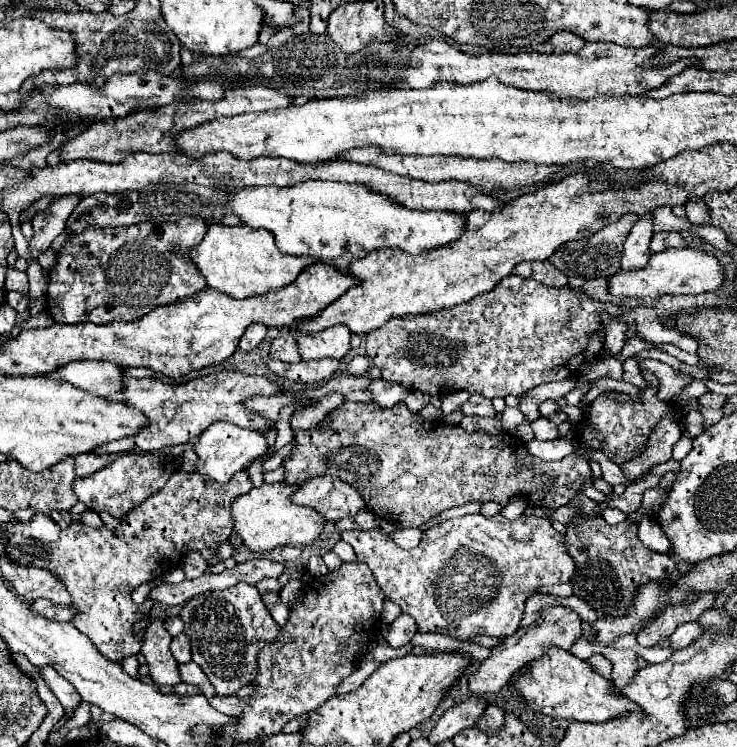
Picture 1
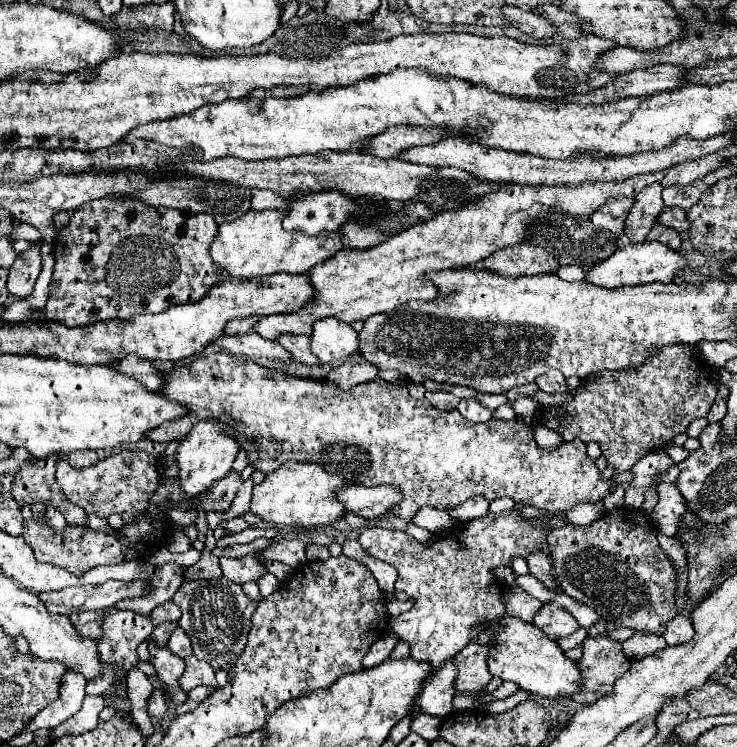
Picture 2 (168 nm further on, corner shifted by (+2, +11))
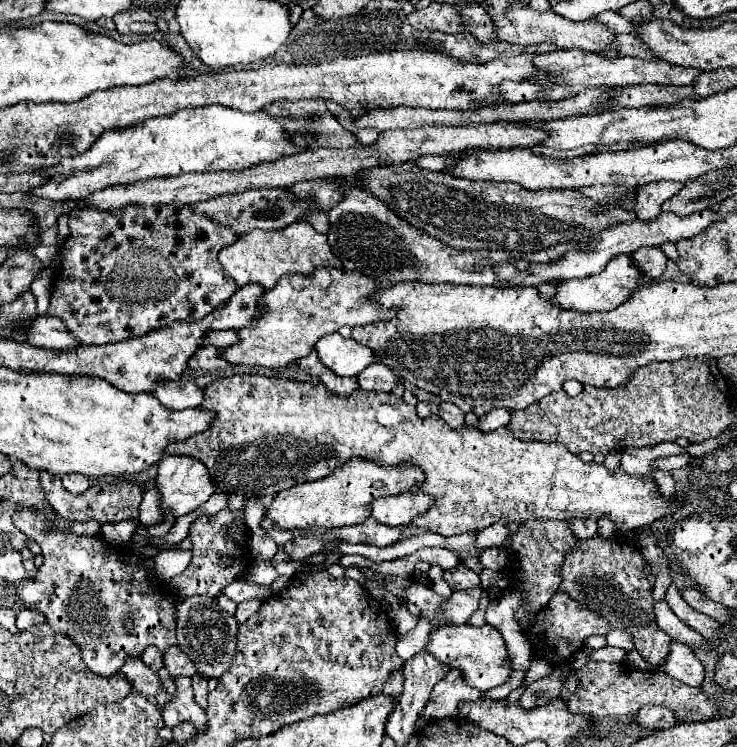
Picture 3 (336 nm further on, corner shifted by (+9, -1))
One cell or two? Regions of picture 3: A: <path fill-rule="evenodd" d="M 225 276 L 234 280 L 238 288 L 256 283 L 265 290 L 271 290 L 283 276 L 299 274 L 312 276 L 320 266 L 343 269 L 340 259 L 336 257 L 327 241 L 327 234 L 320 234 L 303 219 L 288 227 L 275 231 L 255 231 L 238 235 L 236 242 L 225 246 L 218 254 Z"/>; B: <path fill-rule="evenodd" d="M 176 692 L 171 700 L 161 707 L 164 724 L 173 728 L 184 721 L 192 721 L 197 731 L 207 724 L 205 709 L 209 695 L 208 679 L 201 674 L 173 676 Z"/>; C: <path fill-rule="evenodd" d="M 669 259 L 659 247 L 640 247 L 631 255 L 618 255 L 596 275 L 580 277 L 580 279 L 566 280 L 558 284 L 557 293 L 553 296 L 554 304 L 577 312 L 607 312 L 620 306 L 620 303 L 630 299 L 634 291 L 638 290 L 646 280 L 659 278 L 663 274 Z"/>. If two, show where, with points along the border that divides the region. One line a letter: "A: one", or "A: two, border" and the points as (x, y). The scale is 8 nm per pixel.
A: one
B: two, border (191, 677), (190, 685), (193, 699), (204, 709)
C: two, border (631, 255), (634, 264), (646, 279)

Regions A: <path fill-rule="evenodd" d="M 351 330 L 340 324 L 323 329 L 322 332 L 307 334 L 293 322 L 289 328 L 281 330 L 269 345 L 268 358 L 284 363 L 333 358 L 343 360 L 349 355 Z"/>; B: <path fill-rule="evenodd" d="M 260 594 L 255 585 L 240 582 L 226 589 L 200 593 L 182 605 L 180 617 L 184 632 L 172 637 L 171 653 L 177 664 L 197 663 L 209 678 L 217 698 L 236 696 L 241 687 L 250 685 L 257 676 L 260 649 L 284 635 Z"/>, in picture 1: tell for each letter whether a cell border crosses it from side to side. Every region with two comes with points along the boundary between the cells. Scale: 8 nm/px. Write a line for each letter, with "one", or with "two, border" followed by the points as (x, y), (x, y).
A: two, border (287, 329), (294, 338), (298, 355), (302, 359)
B: two, border (184, 631), (189, 639), (192, 660)

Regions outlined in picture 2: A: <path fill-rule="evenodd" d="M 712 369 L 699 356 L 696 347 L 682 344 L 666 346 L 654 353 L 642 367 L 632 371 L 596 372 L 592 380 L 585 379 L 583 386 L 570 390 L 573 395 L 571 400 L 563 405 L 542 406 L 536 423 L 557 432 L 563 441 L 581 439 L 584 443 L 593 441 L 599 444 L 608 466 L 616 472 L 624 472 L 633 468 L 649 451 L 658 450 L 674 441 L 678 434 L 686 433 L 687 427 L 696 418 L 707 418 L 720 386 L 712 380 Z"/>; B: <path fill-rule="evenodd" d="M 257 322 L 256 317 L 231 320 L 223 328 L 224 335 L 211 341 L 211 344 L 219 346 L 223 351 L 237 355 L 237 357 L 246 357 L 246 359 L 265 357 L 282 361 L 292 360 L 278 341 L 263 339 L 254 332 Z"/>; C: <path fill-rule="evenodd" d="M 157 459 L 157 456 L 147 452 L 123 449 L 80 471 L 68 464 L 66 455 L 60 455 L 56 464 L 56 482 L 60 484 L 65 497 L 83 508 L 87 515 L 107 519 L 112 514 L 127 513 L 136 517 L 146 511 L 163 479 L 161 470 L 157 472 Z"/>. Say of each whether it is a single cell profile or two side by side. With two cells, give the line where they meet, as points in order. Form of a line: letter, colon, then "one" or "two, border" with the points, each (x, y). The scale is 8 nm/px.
A: one
B: two, border (253, 331), (238, 333), (224, 335)
C: one

